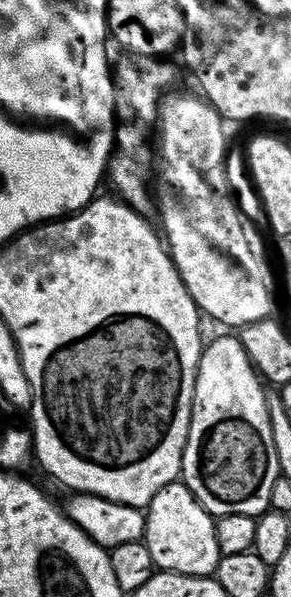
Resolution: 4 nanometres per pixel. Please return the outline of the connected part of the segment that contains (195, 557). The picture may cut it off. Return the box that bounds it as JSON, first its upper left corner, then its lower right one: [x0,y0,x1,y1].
[144,481,220,577]

